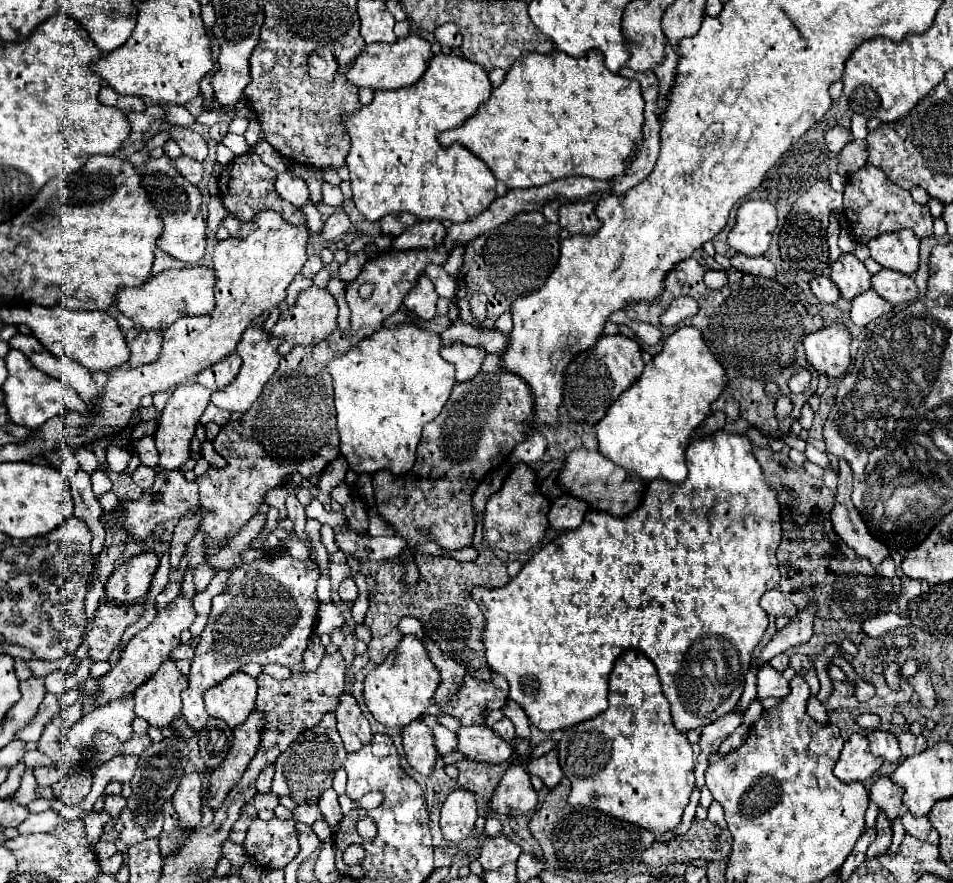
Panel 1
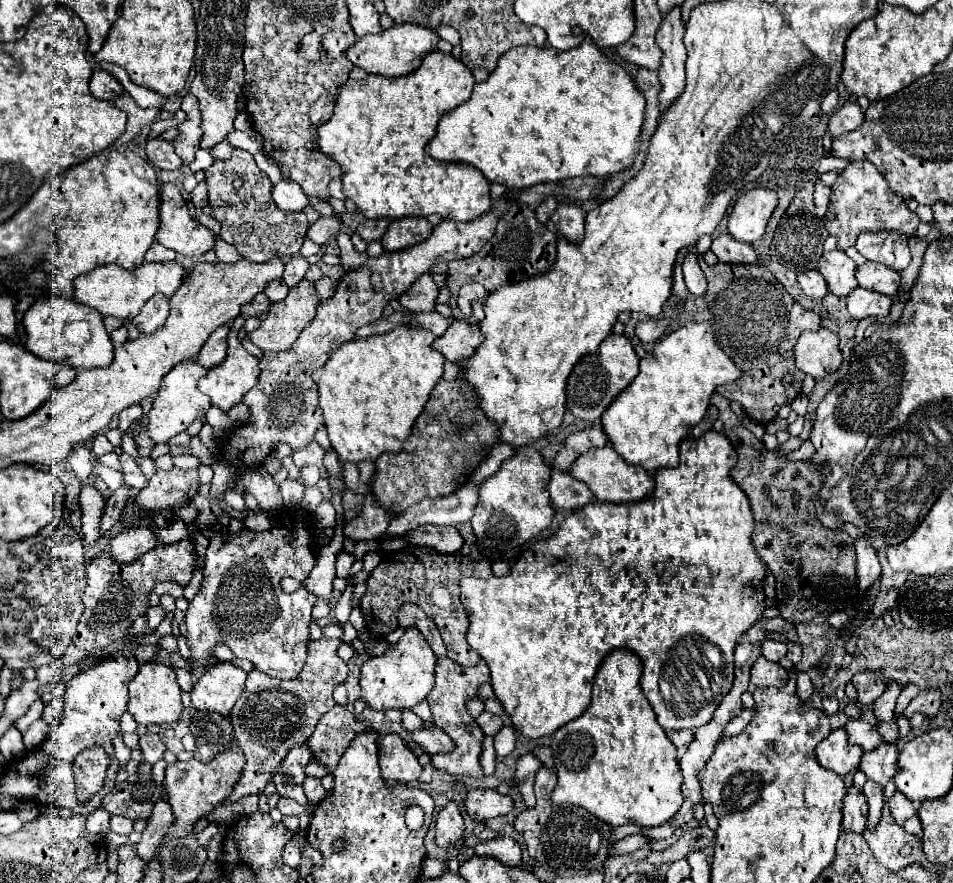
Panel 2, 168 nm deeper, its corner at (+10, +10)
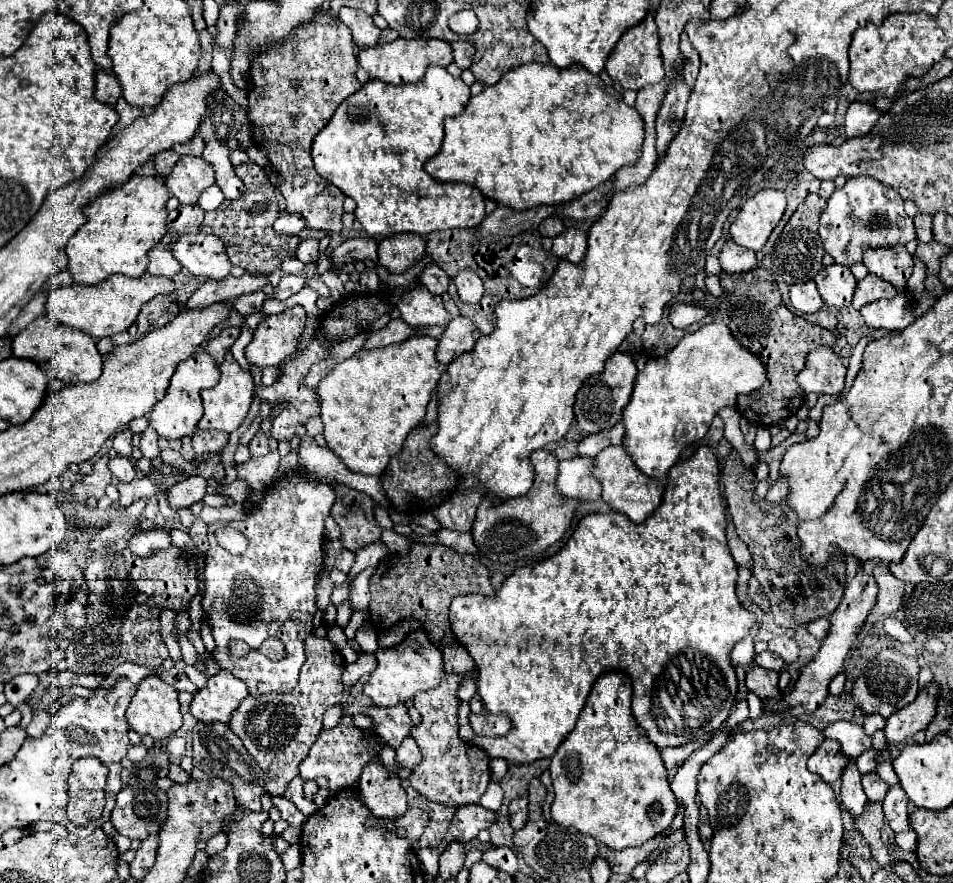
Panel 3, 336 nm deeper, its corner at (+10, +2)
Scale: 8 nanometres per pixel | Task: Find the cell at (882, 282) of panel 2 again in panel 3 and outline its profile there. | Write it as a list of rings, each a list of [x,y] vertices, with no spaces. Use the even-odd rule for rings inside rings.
[[[868,274],[866,278],[862,278],[858,282],[852,306],[858,310],[864,304],[876,302],[876,300],[882,300],[882,298],[894,298],[896,294],[898,294],[898,290],[890,282],[884,282],[882,278],[878,278],[874,274]]]

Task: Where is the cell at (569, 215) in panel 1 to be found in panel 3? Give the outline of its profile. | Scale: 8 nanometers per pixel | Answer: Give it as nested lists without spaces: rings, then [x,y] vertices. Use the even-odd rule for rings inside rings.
[[[566,228],[552,242],[552,254],[570,262],[580,262],[584,258],[584,252],[586,252],[586,232],[578,228]]]

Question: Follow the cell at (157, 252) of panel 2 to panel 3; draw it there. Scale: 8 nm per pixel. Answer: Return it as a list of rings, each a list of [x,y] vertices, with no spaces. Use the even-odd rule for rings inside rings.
[[[154,246],[148,252],[148,274],[152,276],[166,276],[172,278],[174,274],[180,272],[180,262],[170,254],[170,250],[162,248],[162,246]]]

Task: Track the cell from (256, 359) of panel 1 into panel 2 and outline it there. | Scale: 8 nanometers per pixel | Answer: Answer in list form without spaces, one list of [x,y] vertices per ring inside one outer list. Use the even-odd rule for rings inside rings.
[[[238,316],[238,318],[234,320],[232,330],[230,330],[230,336],[228,336],[228,354],[226,354],[224,362],[218,364],[218,366],[214,366],[214,368],[210,368],[210,372],[198,382],[198,388],[200,388],[204,394],[210,396],[212,406],[218,406],[218,408],[224,410],[224,412],[228,412],[232,406],[236,406],[236,404],[242,402],[242,396],[244,396],[252,386],[256,386],[258,374],[260,374],[260,368],[258,368],[258,362],[260,362],[260,360],[258,360],[256,356],[248,354],[248,352],[244,350],[244,346],[240,344],[240,340],[238,340],[238,330],[240,330],[242,326],[244,326],[244,318]]]

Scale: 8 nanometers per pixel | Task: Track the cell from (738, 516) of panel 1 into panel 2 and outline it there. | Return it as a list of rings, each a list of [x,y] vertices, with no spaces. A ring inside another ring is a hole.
[[[710,430],[702,434],[698,440],[684,440],[680,444],[680,464],[676,468],[662,468],[656,472],[656,490],[648,500],[634,502],[634,504],[610,504],[610,502],[590,502],[580,510],[574,510],[564,520],[557,534],[548,540],[535,543],[530,550],[521,553],[516,559],[508,576],[502,578],[464,578],[460,582],[460,602],[468,614],[470,628],[466,632],[468,644],[486,660],[490,668],[490,684],[494,688],[496,698],[504,706],[506,714],[512,720],[514,730],[530,740],[552,736],[560,726],[566,722],[578,718],[590,704],[590,692],[592,692],[592,680],[594,674],[606,654],[610,654],[616,648],[628,648],[632,650],[640,660],[644,660],[642,666],[642,678],[640,688],[650,702],[658,724],[670,732],[670,730],[694,730],[712,720],[714,710],[720,706],[722,698],[730,692],[732,680],[734,680],[734,648],[738,638],[762,616],[764,612],[764,592],[758,588],[760,580],[764,578],[764,564],[754,552],[752,546],[752,532],[754,532],[754,518],[750,512],[750,502],[746,500],[746,494],[740,492],[740,488],[730,480],[730,468],[736,464],[736,452],[730,440],[726,440],[724,434]]]

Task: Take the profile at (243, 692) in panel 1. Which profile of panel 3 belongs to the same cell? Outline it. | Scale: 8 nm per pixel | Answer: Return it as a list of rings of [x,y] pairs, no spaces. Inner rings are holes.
[[[222,670],[216,676],[210,676],[206,688],[194,694],[190,702],[190,714],[202,722],[228,724],[232,712],[246,696],[246,684],[234,674]]]

